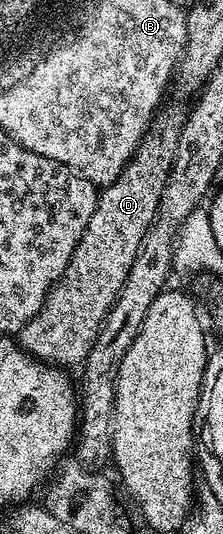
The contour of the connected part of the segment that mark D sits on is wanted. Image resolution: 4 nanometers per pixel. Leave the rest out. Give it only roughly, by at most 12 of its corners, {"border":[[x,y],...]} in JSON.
{"border":[[163,103],[16,333],[78,366],[154,225],[186,124]]}

